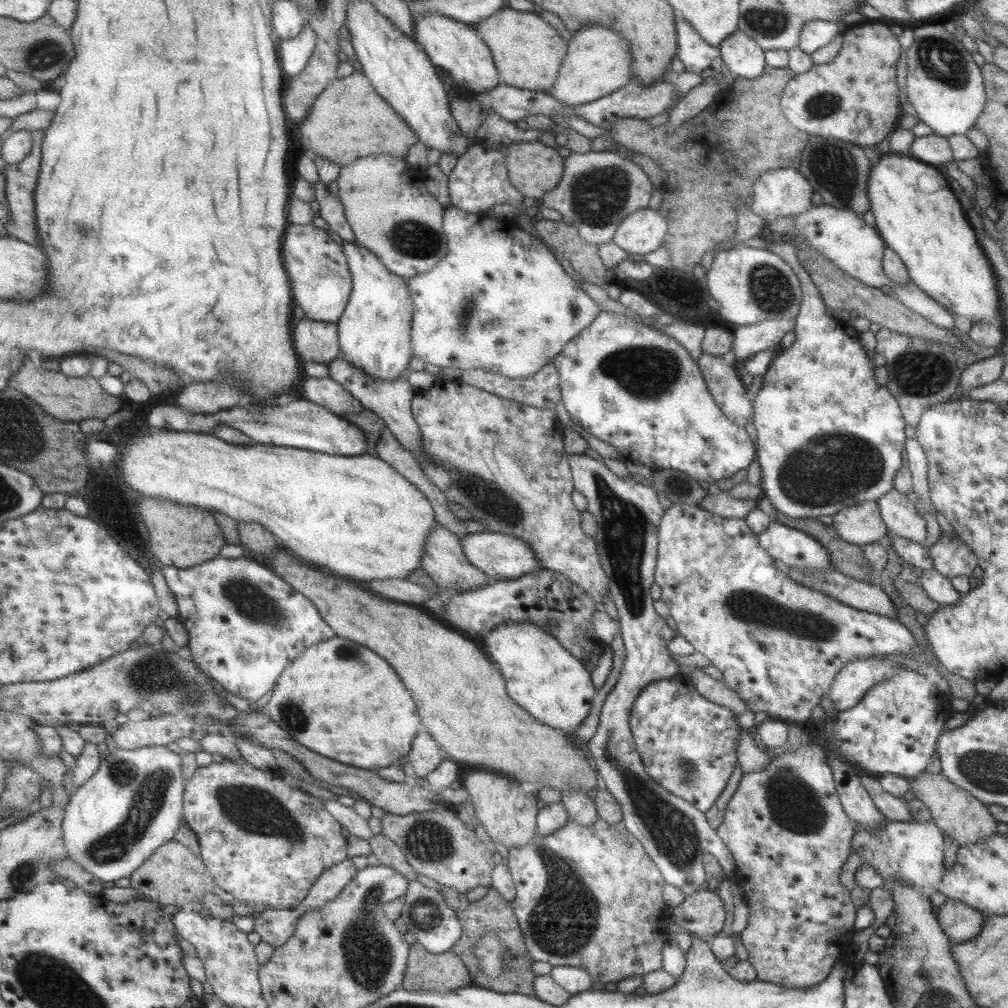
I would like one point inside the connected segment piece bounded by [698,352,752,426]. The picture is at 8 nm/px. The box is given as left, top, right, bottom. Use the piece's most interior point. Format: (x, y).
(727, 391)

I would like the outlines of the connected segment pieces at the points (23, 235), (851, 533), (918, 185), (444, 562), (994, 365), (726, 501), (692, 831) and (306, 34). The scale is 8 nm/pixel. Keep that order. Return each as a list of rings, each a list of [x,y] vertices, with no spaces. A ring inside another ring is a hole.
[[[28,130],[29,132],[33,132],[34,135],[34,144],[32,153],[19,164],[9,165],[5,168],[5,174],[7,176],[8,185],[6,188],[7,198],[9,202],[9,206],[12,211],[12,222],[8,222],[6,227],[9,229],[9,232],[13,237],[17,237],[23,239],[25,242],[40,246],[42,244],[42,240],[39,232],[39,224],[37,220],[37,207],[35,203],[35,190],[37,189],[38,180],[41,174],[42,162],[43,160],[43,145],[44,145],[44,132],[37,132],[34,130]]]
[[[865,501],[843,507],[832,515],[830,523],[844,542],[865,546],[885,538],[886,526],[876,501]]]
[[[888,151],[886,154],[878,156],[877,163],[870,168],[867,179],[867,201],[869,201],[869,210],[873,213],[874,228],[878,231],[879,236],[883,239],[886,247],[895,251],[895,254],[903,261],[906,266],[908,277],[911,282],[914,282],[921,291],[927,293],[933,301],[937,301],[944,309],[947,309],[954,316],[964,316],[972,322],[986,322],[995,323],[1002,328],[1002,314],[1000,314],[1000,302],[998,290],[996,287],[996,275],[993,271],[992,265],[987,259],[983,249],[980,246],[979,239],[976,236],[975,228],[967,220],[969,214],[961,204],[958,202],[954,192],[950,189],[950,185],[945,181],[945,175],[939,173],[934,165],[927,164],[920,161],[911,154],[901,154],[898,152]]]
[[[435,523],[429,531],[429,536],[424,538],[423,554],[421,554],[420,570],[423,570],[433,582],[439,587],[455,589],[458,592],[476,589],[477,587],[489,584],[492,580],[475,567],[467,563],[467,558],[463,555],[460,542],[453,531],[445,528],[439,523]]]
[[[991,355],[968,364],[962,369],[958,392],[968,391],[997,380],[1005,361],[1006,358],[1002,355]]]
[[[720,490],[717,494],[706,493],[696,505],[715,516],[743,519],[751,509],[757,507],[757,500],[736,499],[728,491]]]
[[[571,454],[568,465],[570,466],[574,489],[585,496],[588,502],[586,511],[596,518],[596,534],[593,538],[601,567],[608,579],[606,588],[610,593],[611,601],[617,608],[620,635],[625,649],[623,668],[621,668],[617,682],[604,699],[596,731],[587,741],[588,751],[594,758],[596,772],[604,780],[605,788],[620,806],[621,821],[627,832],[631,833],[639,841],[639,844],[642,844],[644,851],[659,869],[666,884],[675,886],[677,890],[683,892],[684,898],[687,898],[691,893],[703,888],[701,885],[706,882],[707,876],[702,867],[702,856],[705,853],[717,859],[725,878],[734,875],[736,868],[732,854],[716,835],[716,831],[709,826],[704,814],[695,810],[695,806],[690,802],[684,801],[665,790],[645,772],[640,756],[635,750],[634,738],[628,723],[634,700],[645,685],[655,680],[667,680],[667,678],[680,675],[674,661],[669,656],[670,652],[667,650],[667,643],[677,633],[673,633],[671,628],[667,627],[664,618],[657,616],[653,606],[654,602],[649,594],[649,587],[654,583],[655,562],[658,552],[658,528],[664,509],[657,499],[656,490],[651,485],[635,482],[629,476],[619,478],[607,469],[603,461],[595,460],[585,454]]]
[[[305,23],[303,28],[293,38],[280,42],[277,45],[277,54],[282,73],[293,77],[299,75],[305,66],[316,45],[316,34]]]

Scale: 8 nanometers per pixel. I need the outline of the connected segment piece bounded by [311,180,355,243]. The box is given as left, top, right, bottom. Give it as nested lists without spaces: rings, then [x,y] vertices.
[[[321,181],[311,183],[315,201],[318,203],[320,217],[327,223],[330,230],[339,235],[339,238],[354,242],[354,234],[347,222],[344,210],[338,196],[331,196],[327,191],[326,184]]]

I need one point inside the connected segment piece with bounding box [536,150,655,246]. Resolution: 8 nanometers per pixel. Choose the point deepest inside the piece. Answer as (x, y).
(597, 190)

